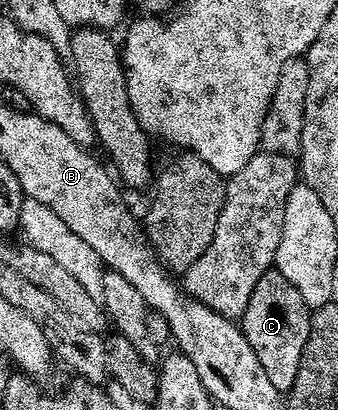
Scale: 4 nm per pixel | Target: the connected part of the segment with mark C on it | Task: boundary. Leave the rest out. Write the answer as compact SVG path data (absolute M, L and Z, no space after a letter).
M273 269L261 277L244 310L242 330L254 353L258 353L258 361L262 361L262 369L266 369L274 389L281 393L291 391L294 377L298 377L298 365L302 361L311 324L312 311L306 301L302 301L302 293L298 293L280 271Z

